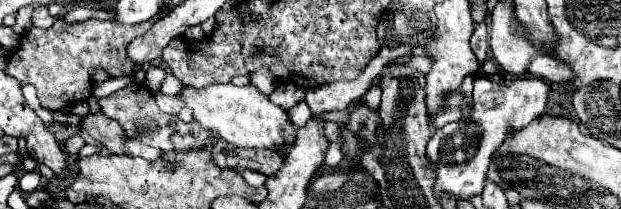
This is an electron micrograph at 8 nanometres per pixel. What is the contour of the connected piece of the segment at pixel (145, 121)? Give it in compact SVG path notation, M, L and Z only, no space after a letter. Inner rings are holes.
M144 84L124 86L122 90L114 92L112 96L100 98L98 104L100 104L100 110L102 110L108 118L120 122L120 126L124 128L124 134L126 134L128 138L136 138L136 140L140 140L140 142L144 142L144 144L148 144L148 146L154 146L154 148L162 150L162 152L176 150L176 146L174 146L176 142L172 142L172 140L176 140L176 138L172 138L172 130L170 130L170 128L172 128L172 124L176 124L174 120L178 120L178 118L160 112L158 106L154 104L154 94L152 94Z

